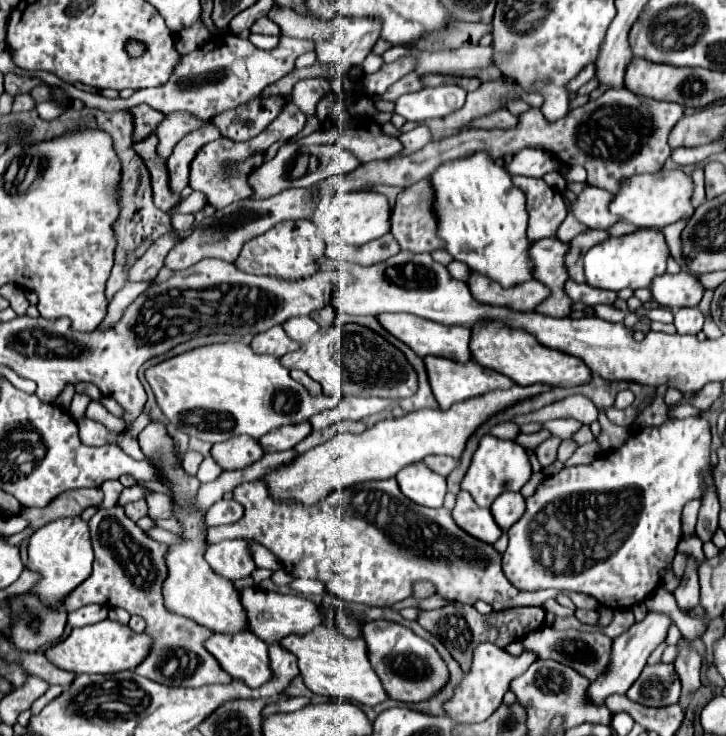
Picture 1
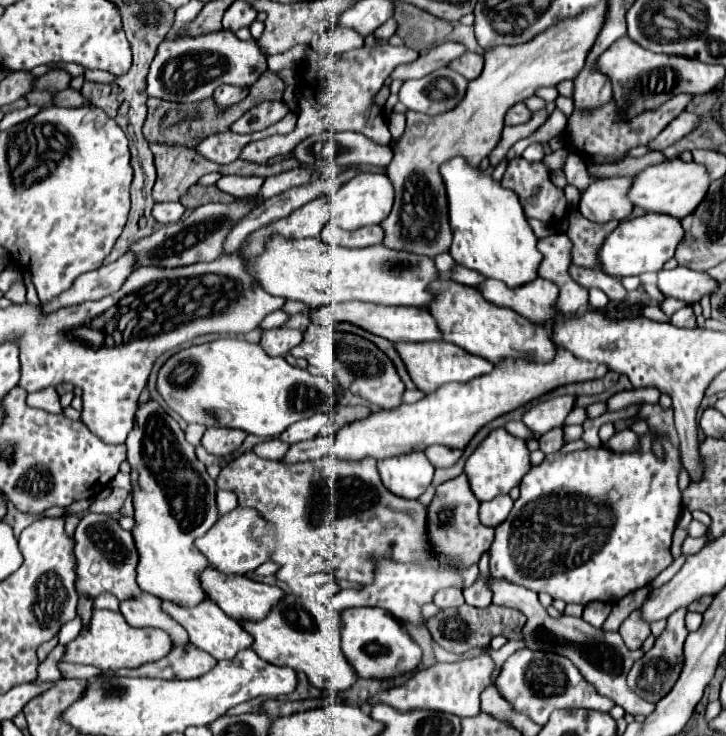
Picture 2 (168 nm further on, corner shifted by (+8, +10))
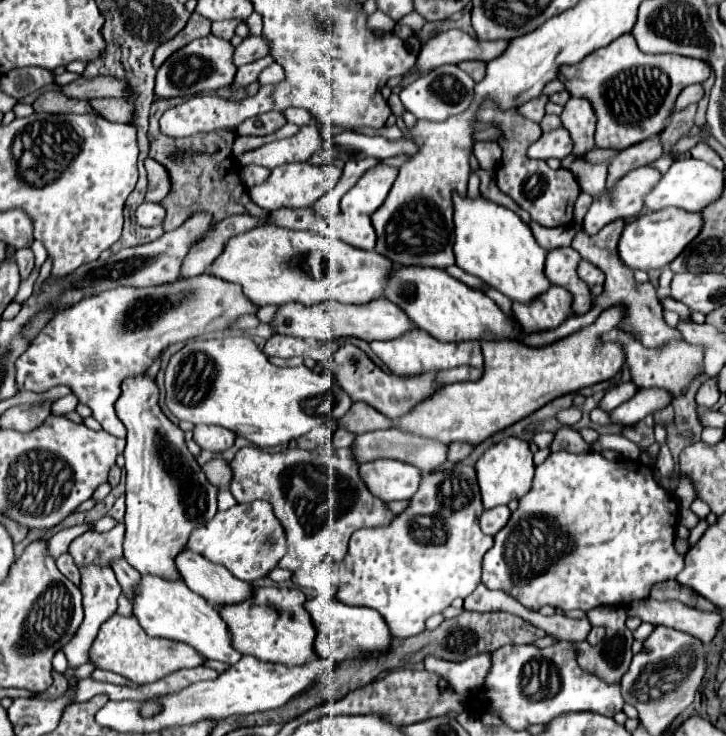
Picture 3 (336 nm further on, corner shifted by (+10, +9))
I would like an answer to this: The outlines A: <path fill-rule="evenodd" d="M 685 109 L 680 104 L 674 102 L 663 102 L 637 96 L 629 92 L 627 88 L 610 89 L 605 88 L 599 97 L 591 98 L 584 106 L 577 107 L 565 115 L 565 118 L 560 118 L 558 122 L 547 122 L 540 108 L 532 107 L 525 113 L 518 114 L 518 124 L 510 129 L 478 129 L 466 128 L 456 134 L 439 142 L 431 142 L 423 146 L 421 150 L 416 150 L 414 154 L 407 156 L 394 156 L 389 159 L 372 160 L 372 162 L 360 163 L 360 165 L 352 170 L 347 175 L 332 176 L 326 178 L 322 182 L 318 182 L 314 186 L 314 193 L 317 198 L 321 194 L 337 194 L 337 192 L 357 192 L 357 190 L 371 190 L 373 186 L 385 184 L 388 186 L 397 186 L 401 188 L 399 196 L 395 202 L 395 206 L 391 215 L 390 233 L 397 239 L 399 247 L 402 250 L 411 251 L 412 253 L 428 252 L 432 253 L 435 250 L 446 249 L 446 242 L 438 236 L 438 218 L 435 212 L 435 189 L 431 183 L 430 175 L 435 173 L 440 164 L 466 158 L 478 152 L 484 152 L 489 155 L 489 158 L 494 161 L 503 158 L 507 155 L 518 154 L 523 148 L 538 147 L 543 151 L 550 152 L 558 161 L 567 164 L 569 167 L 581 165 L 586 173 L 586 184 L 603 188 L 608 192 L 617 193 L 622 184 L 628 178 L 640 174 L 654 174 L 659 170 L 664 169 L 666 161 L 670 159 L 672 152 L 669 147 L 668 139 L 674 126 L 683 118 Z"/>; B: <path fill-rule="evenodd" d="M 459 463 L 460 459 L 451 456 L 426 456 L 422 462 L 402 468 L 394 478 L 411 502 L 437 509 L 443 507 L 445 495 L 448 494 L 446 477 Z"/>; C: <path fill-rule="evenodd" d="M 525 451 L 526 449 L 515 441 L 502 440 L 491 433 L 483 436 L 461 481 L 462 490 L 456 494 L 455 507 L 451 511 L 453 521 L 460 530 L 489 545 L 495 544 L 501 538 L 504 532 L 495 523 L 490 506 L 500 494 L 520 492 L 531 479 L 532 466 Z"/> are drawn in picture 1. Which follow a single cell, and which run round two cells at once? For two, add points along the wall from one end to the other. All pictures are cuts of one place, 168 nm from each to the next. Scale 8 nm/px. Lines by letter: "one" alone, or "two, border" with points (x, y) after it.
A: two, border (429, 176), (426, 175), (411, 185), (402, 188)
B: two, border (422, 461), (428, 468), (445, 477)
C: two, border (462, 490), (464, 489), (481, 507), (489, 509)

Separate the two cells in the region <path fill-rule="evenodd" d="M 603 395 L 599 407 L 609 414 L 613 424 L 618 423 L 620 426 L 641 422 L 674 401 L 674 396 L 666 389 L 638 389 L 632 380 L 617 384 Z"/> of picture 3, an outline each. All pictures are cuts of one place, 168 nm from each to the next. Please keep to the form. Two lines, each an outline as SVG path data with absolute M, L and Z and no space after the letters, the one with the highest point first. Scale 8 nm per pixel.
M632 380L617 384L609 391L603 393L604 396L600 399L599 407L608 414L619 405L625 403L625 401L629 401L631 397L634 397L637 390L638 387Z
M638 389L634 397L608 414L613 424L631 426L641 422L648 415L653 415L672 405L672 401L674 401L674 396L666 392L666 389Z

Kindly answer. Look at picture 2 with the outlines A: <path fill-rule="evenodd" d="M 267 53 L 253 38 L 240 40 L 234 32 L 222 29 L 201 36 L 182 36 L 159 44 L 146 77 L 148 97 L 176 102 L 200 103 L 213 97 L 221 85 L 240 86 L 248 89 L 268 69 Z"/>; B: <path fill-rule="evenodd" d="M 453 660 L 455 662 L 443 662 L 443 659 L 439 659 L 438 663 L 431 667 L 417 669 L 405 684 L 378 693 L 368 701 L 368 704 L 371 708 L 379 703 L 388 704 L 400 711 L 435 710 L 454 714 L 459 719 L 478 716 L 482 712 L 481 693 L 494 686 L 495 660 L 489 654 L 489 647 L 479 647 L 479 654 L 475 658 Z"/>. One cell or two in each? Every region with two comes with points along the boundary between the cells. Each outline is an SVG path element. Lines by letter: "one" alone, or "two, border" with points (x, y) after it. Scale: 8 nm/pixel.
A: one
B: one

